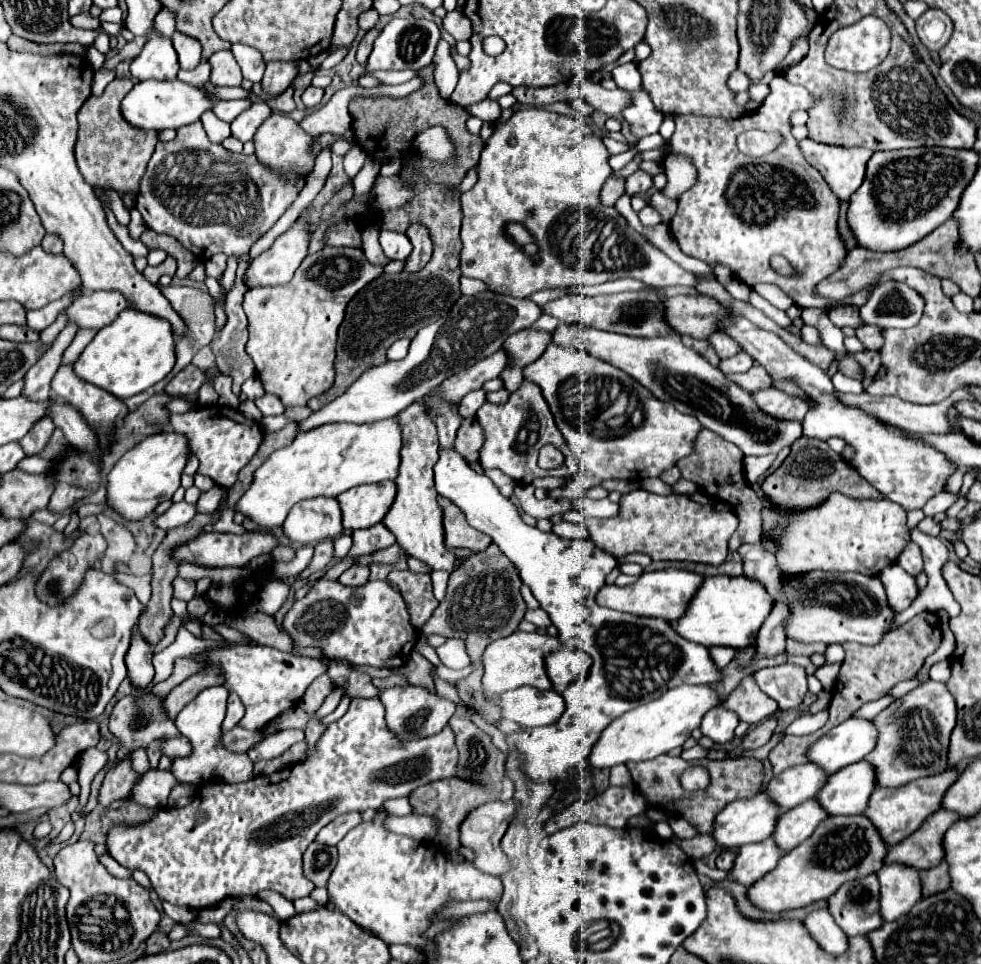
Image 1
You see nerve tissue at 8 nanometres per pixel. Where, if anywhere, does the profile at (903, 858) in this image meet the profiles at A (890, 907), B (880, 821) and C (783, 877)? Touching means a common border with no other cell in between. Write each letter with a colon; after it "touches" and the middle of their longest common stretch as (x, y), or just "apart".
A: touches (902, 865)
B: touches (914, 830)
C: touches (884, 856)

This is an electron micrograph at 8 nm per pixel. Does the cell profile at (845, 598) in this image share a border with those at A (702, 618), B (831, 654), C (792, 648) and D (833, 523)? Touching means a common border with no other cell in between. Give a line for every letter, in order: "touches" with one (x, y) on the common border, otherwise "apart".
A: touches (762, 585)
B: touches (835, 642)
C: touches (807, 642)
D: touches (821, 570)

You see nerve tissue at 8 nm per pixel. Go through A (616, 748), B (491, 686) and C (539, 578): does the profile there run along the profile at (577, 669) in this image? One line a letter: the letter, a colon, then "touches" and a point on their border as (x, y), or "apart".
A: apart
B: touches (545, 667)
C: touches (585, 673)

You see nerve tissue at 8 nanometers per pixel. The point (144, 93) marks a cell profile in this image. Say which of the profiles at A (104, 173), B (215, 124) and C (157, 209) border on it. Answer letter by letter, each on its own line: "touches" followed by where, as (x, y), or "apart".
A: touches (126, 120)
B: touches (203, 112)
C: touches (188, 124)

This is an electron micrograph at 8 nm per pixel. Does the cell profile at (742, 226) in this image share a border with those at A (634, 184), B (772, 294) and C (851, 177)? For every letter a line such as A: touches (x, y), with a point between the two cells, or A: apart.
A: apart
B: touches (779, 288)
C: touches (819, 172)

